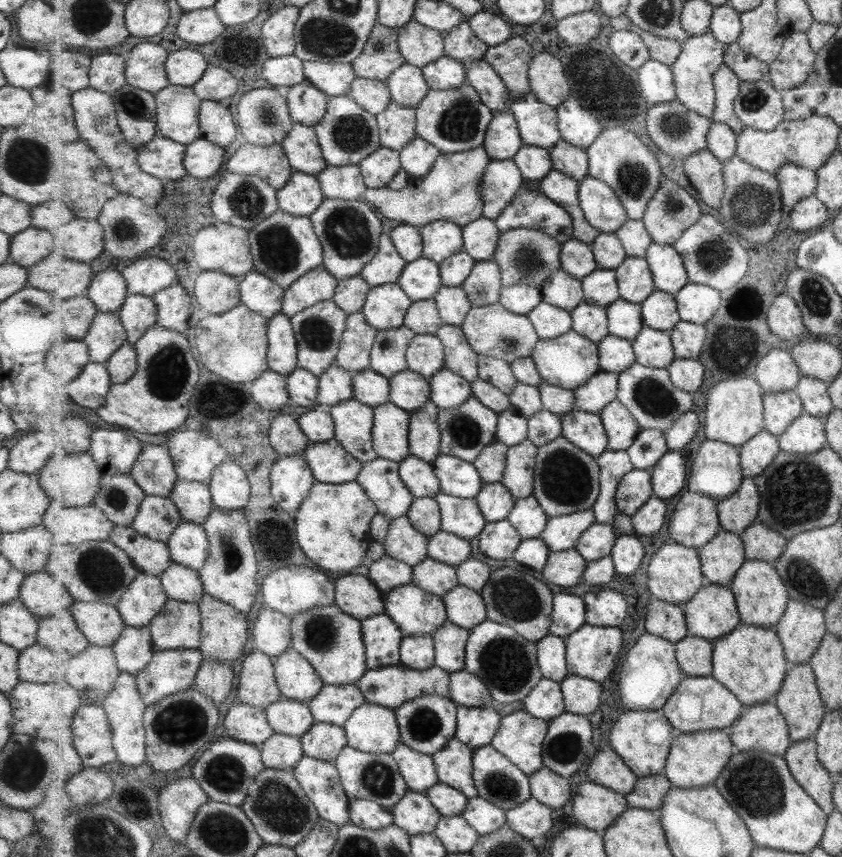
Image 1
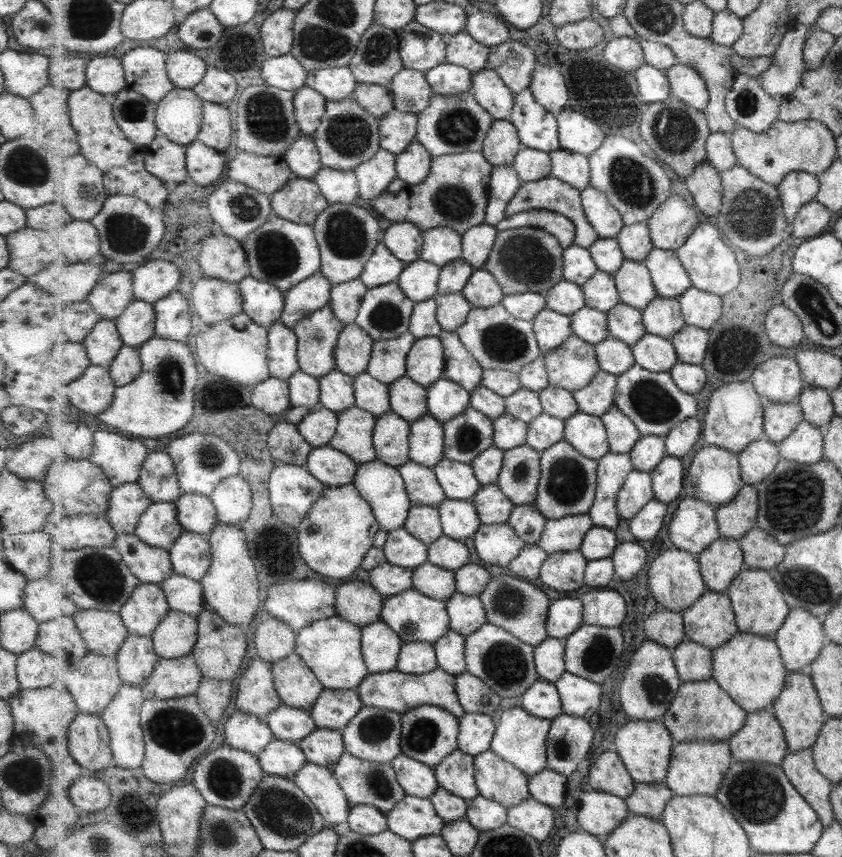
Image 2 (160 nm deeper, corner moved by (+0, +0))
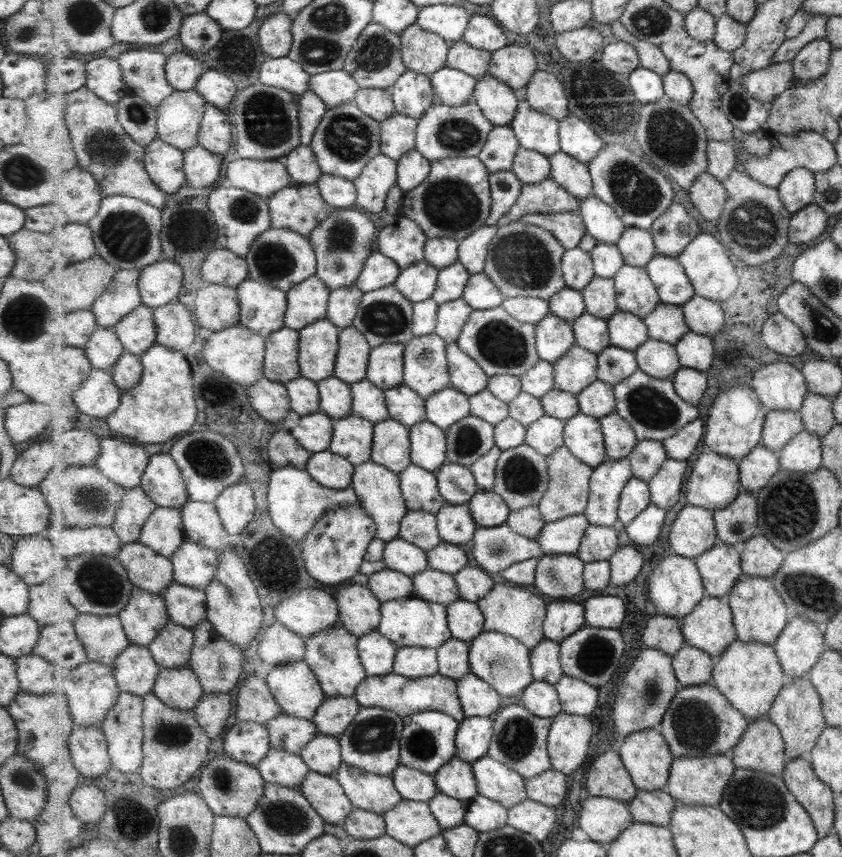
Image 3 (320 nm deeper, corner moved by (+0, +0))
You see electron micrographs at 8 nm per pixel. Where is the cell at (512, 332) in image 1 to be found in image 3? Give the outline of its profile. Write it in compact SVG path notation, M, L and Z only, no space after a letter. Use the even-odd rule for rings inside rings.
M503 306L489 310L474 309L457 343L461 350L484 367L490 377L501 374L522 377L541 359L536 347L536 325L521 322Z

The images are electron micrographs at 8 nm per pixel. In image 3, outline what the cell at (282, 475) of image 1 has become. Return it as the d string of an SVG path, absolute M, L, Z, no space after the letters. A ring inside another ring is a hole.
M274 467L270 474L268 490L269 512L274 526L285 536L295 538L303 544L304 540L317 525L325 513L338 506L360 504L356 490L350 485L345 489L329 488L314 479L309 471L298 470L296 467Z

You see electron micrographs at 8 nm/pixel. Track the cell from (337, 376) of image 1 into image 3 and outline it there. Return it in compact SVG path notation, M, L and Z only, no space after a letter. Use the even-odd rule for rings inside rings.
M335 375L318 382L322 412L333 420L352 415L352 386Z

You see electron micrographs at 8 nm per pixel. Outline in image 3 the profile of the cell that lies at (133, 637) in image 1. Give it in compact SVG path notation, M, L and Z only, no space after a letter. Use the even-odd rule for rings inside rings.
M130 644L112 664L121 691L137 696L153 692L160 677L160 663L156 661L149 647Z

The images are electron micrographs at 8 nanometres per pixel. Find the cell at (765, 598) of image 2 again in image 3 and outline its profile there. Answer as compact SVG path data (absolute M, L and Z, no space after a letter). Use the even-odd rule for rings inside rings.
M743 573L726 599L732 607L738 639L743 642L761 642L774 645L793 615L792 609L773 588L773 584L762 576Z

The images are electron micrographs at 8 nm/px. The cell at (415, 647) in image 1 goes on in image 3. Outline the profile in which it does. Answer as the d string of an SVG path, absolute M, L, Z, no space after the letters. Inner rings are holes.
M423 646L400 647L394 662L394 673L409 678L431 677L440 673L438 649Z

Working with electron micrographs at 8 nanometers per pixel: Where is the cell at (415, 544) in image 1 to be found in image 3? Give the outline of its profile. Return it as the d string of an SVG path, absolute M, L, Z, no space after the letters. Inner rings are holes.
M401 538L386 543L384 561L386 568L399 570L411 577L430 568L428 551Z

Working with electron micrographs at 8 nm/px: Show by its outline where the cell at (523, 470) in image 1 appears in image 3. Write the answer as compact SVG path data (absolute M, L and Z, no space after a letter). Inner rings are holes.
M527 443L517 449L502 452L496 470L497 485L493 490L499 493L508 503L512 511L521 510L531 506L539 506L549 486L548 458L536 448Z

